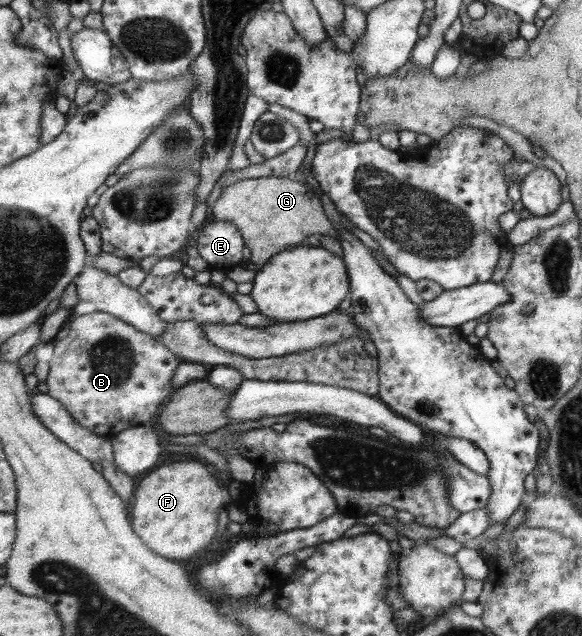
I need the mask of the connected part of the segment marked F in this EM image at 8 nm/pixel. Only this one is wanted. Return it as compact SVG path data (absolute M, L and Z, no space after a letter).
M185 461L161 465L147 473L136 490L129 507L133 532L159 556L167 560L187 560L201 546L209 544L217 530L219 506L231 503L227 490L219 488L215 478L205 470L205 462Z

